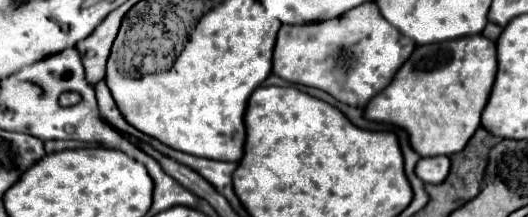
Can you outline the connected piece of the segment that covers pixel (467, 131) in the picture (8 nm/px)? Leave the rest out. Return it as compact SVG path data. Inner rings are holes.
M481 34L417 46L391 84L369 100L365 118L403 128L409 134L411 148L421 158L451 156L463 150L479 128L495 72L495 42Z

